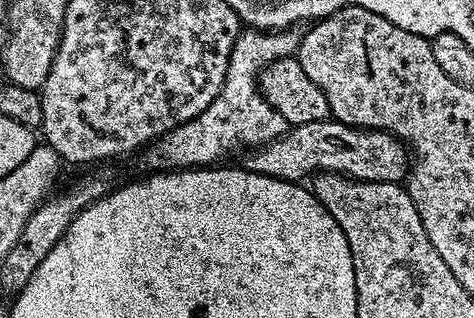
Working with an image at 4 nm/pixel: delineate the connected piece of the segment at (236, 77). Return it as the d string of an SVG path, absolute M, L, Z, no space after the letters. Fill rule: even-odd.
M299 27L274 31L244 28L233 43L225 81L217 99L213 99L213 103L209 103L209 107L205 107L197 119L189 119L189 123L158 137L142 150L141 156L148 170L175 171L211 167L238 149L258 149L261 145L268 145L273 138L285 135L289 128L285 115L281 115L281 111L277 111L264 99L257 78L259 70L269 67L277 59L298 54L303 35L304 30Z

